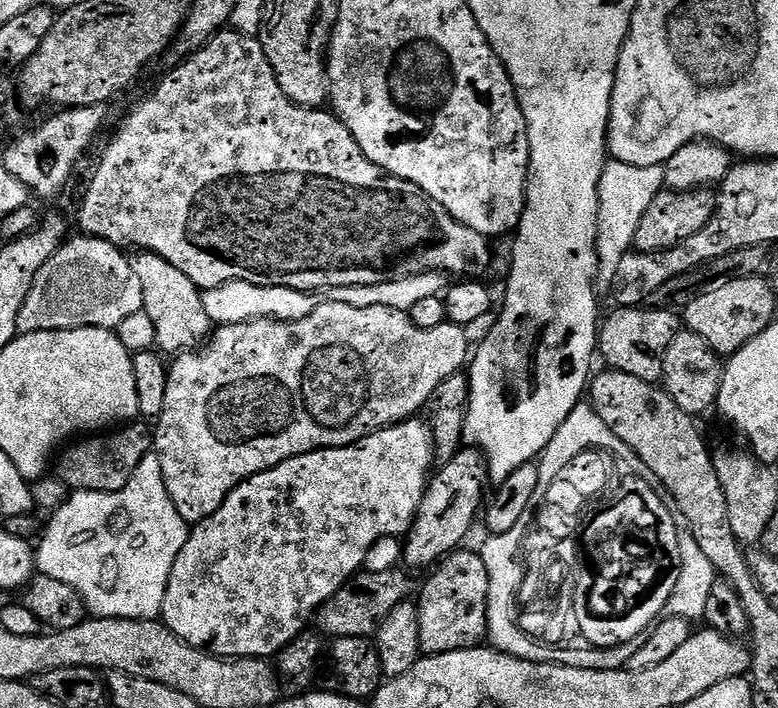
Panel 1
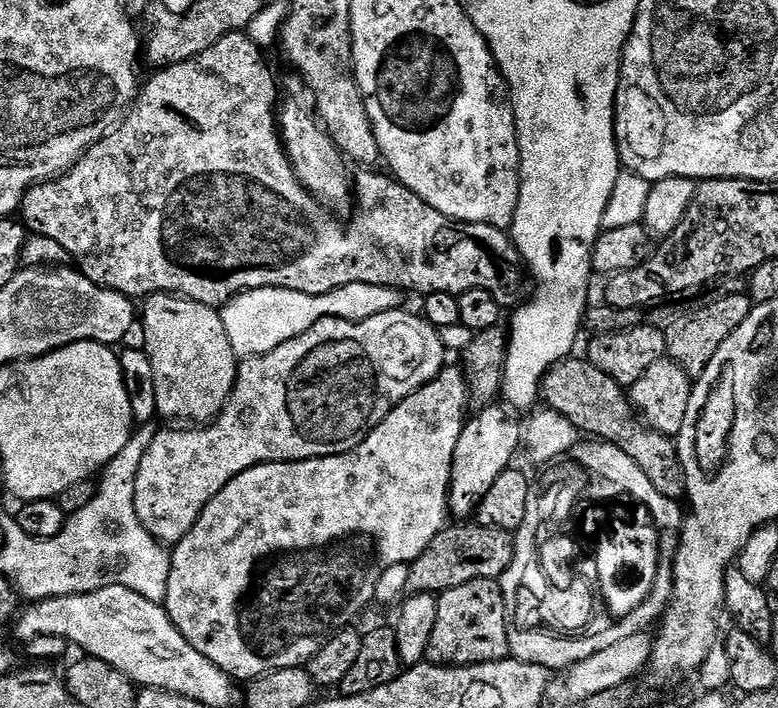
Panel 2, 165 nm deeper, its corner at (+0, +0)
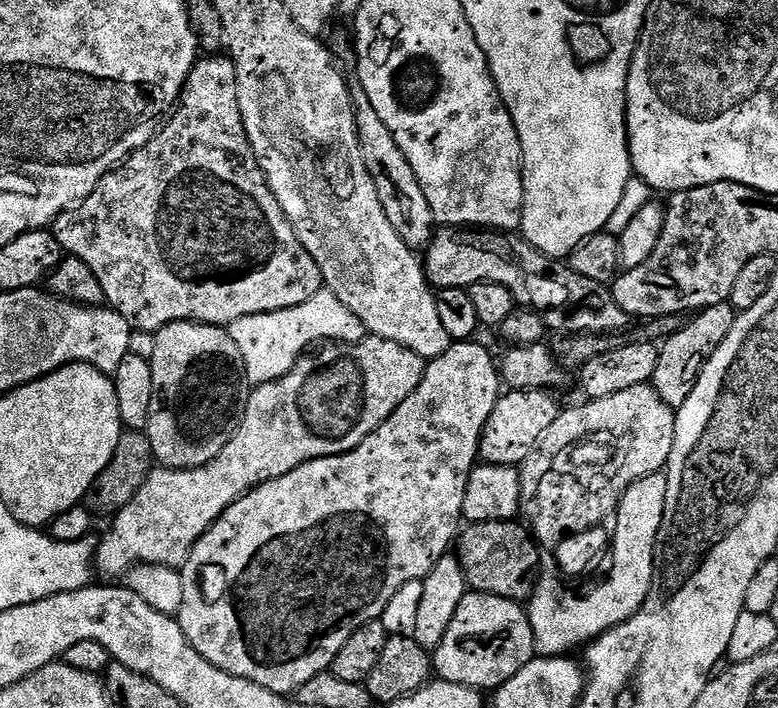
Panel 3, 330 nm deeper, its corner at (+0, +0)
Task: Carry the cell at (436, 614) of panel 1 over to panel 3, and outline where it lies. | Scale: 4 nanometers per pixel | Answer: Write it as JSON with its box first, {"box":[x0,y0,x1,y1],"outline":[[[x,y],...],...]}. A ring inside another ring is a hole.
{"box":[431,590,536,690],"outline":[[[469,590],[458,602],[458,614],[454,614],[446,638],[442,638],[431,658],[439,679],[477,690],[495,690],[514,678],[536,655],[534,630],[527,611],[517,601]]]}

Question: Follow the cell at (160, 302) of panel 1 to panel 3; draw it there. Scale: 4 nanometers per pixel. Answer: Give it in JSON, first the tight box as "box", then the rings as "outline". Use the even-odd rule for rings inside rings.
{"box":[147,320,246,468],"outline":[[[183,320],[162,326],[155,333],[154,354],[152,355],[152,369],[154,370],[154,398],[150,402],[150,422],[147,426],[148,441],[152,447],[152,455],[157,465],[166,468],[197,468],[206,466],[230,442],[230,438],[238,430],[238,426],[244,417],[246,410],[246,377],[244,374],[244,363],[242,354],[238,354],[238,346],[234,342],[231,331],[227,327],[215,324],[195,324],[193,320]]]}

